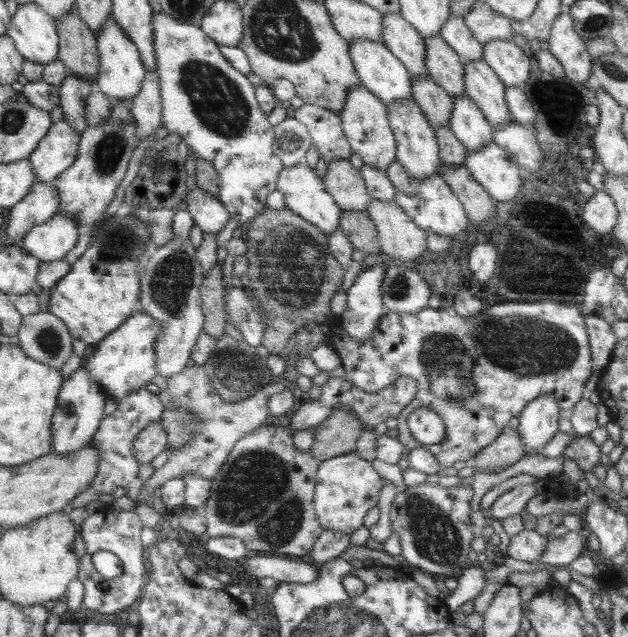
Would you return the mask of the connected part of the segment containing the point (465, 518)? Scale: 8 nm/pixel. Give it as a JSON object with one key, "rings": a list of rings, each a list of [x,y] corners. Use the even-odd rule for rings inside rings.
{"rings":[[[427,482],[411,487],[406,486],[405,490],[398,491],[391,505],[390,520],[392,523],[392,532],[399,536],[399,538],[402,540],[402,556],[405,558],[405,564],[411,564],[413,567],[422,569],[423,571],[425,571],[425,573],[430,573],[433,575],[433,577],[438,577],[440,579],[448,576],[455,576],[454,578],[457,579],[457,576],[455,575],[455,570],[457,570],[457,568],[460,568],[461,571],[463,571],[463,569],[467,568],[468,566],[472,566],[471,562],[469,561],[469,552],[471,552],[471,540],[475,538],[475,534],[477,534],[478,530],[477,527],[473,525],[473,522],[471,521],[471,511],[473,510],[473,508],[471,508],[471,500],[473,500],[473,488],[471,487],[471,485],[466,487],[453,486],[446,488],[441,487],[440,485],[436,484],[436,482]]]}

